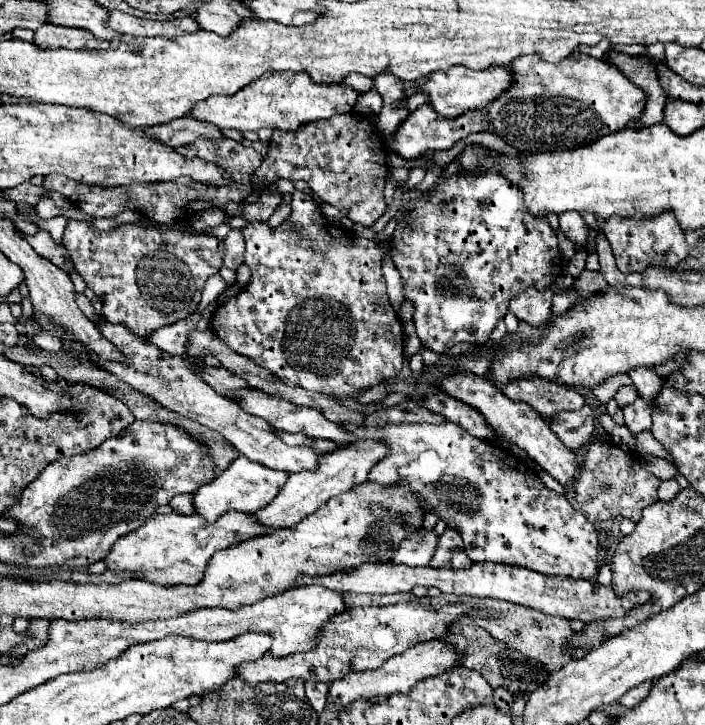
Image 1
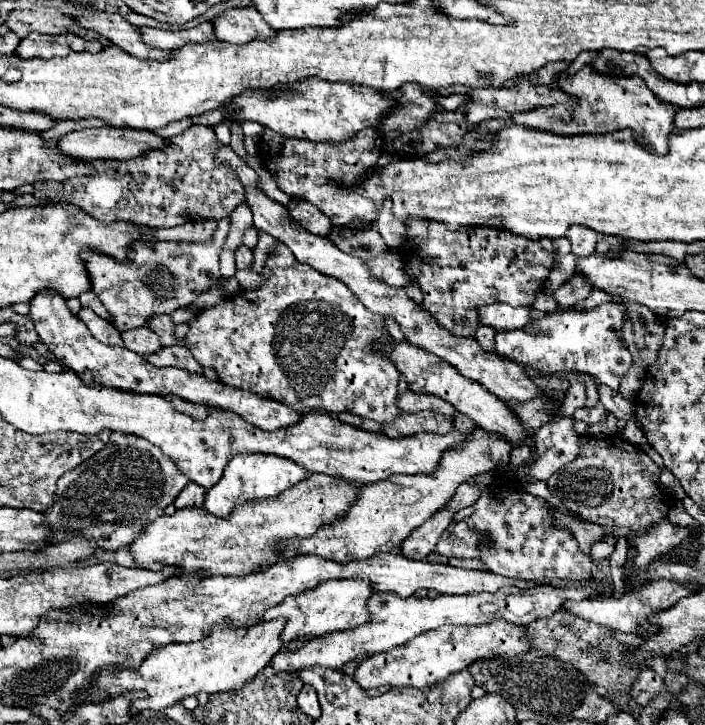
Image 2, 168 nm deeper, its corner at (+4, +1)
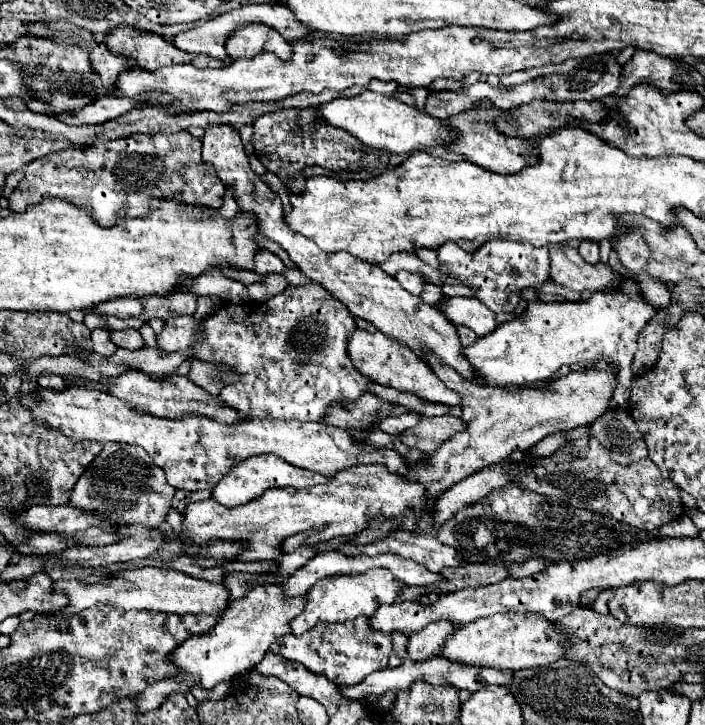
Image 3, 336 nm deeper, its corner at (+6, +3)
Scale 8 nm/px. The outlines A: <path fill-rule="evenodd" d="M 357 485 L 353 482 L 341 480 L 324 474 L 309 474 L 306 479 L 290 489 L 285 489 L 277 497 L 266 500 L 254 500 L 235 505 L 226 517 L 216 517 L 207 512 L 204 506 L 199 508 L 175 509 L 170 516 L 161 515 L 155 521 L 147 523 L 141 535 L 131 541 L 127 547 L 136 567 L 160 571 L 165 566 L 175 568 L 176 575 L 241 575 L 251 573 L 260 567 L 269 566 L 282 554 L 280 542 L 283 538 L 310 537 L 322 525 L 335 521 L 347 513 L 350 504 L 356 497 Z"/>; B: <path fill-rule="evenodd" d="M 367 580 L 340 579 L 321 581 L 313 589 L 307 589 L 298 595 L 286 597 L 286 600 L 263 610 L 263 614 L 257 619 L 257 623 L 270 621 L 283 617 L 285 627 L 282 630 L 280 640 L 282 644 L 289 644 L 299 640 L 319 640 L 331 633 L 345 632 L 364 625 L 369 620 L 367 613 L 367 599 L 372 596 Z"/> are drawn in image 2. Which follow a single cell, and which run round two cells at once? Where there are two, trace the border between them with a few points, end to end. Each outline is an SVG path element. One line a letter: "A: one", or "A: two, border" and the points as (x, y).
A: one
B: one

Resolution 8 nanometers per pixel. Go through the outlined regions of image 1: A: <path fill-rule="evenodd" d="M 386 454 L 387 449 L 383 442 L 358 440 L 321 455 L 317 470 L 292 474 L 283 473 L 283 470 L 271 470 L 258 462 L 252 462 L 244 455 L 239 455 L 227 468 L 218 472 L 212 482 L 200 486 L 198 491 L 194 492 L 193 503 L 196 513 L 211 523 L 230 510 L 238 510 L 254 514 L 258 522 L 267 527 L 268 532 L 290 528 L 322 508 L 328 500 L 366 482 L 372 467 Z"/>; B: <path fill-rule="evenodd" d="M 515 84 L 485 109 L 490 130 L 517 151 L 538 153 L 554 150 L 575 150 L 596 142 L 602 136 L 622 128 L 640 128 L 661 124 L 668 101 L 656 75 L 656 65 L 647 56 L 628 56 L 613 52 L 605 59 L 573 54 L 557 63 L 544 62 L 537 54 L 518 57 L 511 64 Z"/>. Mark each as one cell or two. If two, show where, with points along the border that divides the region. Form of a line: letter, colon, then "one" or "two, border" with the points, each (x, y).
A: two, border (290, 474), (278, 493), (265, 506), (253, 513)
B: two, border (606, 61), (617, 67), (646, 96), (641, 116), (631, 126)

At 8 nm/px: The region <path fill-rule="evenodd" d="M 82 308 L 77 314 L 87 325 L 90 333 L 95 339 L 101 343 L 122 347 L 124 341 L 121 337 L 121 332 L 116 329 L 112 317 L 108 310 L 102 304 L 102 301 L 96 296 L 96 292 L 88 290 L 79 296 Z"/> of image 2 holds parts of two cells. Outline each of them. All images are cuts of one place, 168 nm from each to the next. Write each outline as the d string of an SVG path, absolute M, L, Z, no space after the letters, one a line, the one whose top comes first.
M92 290L83 292L81 296L79 296L79 300L80 304L82 304L81 307L90 307L90 309L92 309L92 311L94 311L94 313L96 313L96 315L99 317L113 322L112 317L108 313L108 310L106 310L106 307L104 307L102 301L100 301L98 296L96 296L96 292L93 292Z
M82 307L77 316L86 323L87 329L92 333L93 337L101 343L119 347L124 345L121 332L116 329L114 322L99 317L90 307Z

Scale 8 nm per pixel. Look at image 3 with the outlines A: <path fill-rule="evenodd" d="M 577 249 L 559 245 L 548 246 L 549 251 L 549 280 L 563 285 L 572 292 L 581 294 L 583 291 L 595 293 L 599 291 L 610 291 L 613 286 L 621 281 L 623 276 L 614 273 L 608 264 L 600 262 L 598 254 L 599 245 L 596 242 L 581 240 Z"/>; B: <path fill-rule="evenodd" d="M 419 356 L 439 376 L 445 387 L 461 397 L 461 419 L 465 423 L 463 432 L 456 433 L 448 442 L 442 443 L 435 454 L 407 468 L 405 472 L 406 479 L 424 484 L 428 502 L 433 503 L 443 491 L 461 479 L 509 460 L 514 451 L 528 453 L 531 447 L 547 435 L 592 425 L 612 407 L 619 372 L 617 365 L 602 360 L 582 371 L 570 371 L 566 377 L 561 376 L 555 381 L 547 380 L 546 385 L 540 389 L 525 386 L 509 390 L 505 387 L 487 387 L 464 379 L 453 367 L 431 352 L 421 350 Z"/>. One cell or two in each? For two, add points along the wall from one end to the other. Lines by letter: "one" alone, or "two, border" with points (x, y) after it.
A: two, border (577, 249), (577, 252), (585, 261), (590, 263), (599, 262)
B: one

